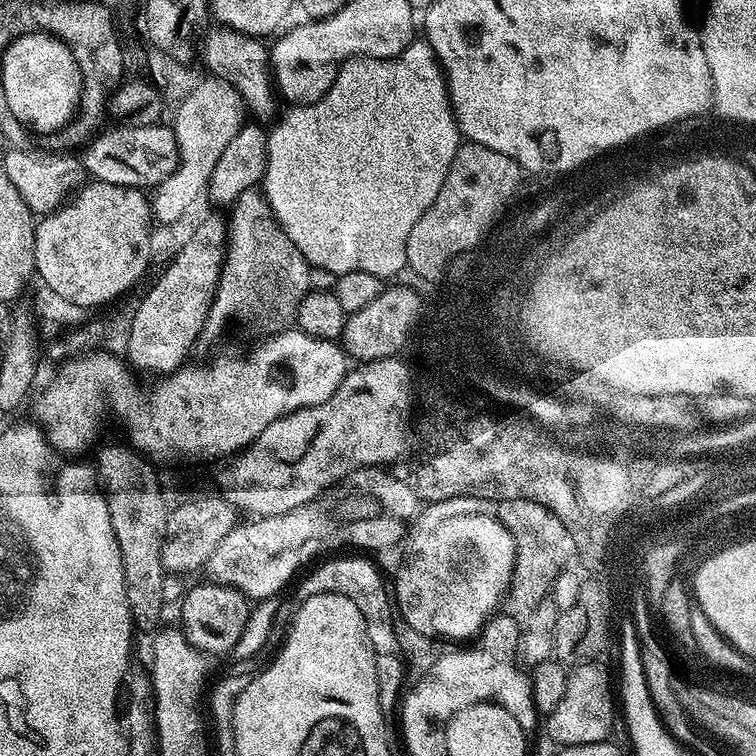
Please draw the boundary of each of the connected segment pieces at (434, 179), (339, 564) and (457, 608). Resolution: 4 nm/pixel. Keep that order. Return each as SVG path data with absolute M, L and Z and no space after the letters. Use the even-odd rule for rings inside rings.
M416 38L400 56L388 58L354 56L341 65L329 92L320 101L308 105L298 104L289 107L288 110L289 112L267 133L268 165L265 166L262 191L290 242L298 246L298 250L312 268L321 268L337 274L362 270L366 274L374 274L381 278L396 276L400 271L403 273L406 268L408 235L414 230L414 224L430 210L438 198L438 192L446 182L448 168L459 154L462 145L462 135L459 125L456 124L456 113L452 108L448 82L436 51L428 45L427 39Z
M352 554L356 556L340 556L337 560L328 560L321 566L320 572L312 575L310 578L299 581L300 588L304 594L313 596L314 594L342 594L346 598L350 598L350 602L354 602L354 606L358 606L358 610L362 610L362 618L366 622L366 634L370 638L372 648L376 654L397 654L400 647L398 646L398 638L394 634L394 626L392 625L394 619L394 604L390 599L389 589L386 587L386 580L383 576L380 577L380 572L371 564L371 559L365 558L360 554Z
M470 497L452 498L452 506L446 506L446 504L442 506L442 502L440 502L440 506L436 508L436 512L438 512L440 516L434 516L434 508L431 504L427 503L426 505L428 507L428 524L424 524L424 526L420 524L420 546L416 546L416 548L418 548L418 552L420 552L420 550L426 552L426 546L428 546L428 558L426 558L426 560L430 560L430 562L428 562L428 566L416 568L416 572L418 572L418 576L420 576L420 594L432 594L432 626L438 628L438 630L442 630L442 632L446 632L446 640L460 642L463 641L460 640L462 638L469 637L468 639L471 639L479 633L484 625L487 624L488 620L491 619L491 616L497 611L496 606L498 605L499 607L501 602L505 599L514 572L516 543L508 528L505 527L505 525L494 515L495 505L489 499L474 499ZM444 510L452 510L456 516L442 516ZM472 510L485 510L488 514L486 516L474 516Z

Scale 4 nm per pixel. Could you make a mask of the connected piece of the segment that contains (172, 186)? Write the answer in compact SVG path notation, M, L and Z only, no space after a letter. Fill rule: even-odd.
M215 78L201 79L196 91L175 105L174 112L174 131L180 161L174 171L162 183L156 185L156 197L153 195L150 200L153 217L164 224L178 223L195 206L196 199L205 195L218 158L246 120L246 107L238 90L232 88L229 82Z

